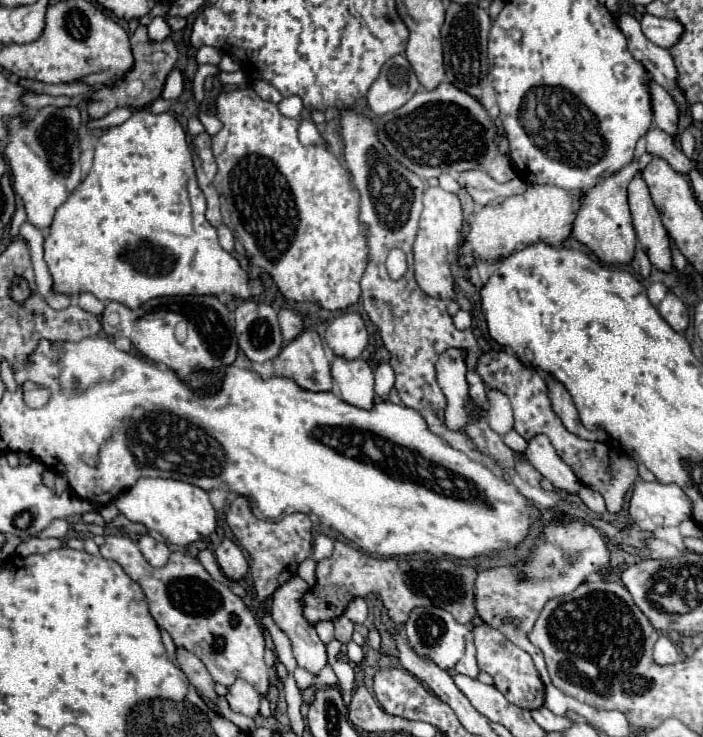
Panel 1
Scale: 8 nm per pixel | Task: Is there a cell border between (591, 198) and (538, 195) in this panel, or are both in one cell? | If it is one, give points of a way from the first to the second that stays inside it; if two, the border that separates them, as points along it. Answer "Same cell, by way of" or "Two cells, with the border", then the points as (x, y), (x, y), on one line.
Two cells, with the border (571, 235), (571, 226), (573, 225), (573, 220), (575, 220), (577, 210), (579, 209), (579, 192)

